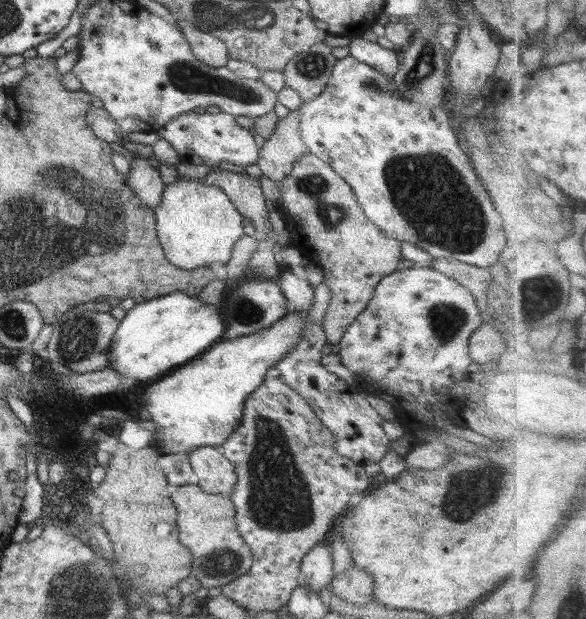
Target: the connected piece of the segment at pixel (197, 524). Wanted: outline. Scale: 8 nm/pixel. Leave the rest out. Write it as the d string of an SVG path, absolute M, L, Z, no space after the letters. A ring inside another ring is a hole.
M191 484L179 486L172 494L171 500L175 503L178 512L176 523L179 532L179 542L184 544L192 554L193 568L191 568L190 576L195 576L203 587L210 589L216 586L222 587L224 584L239 578L239 576L251 570L253 555L251 549L237 530L236 510L228 496L207 494L198 485Z

